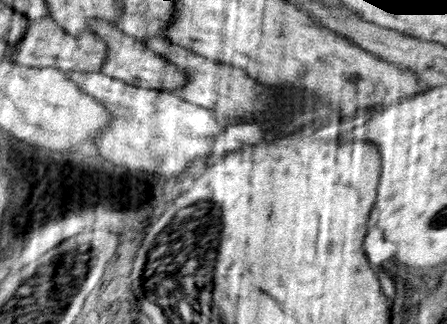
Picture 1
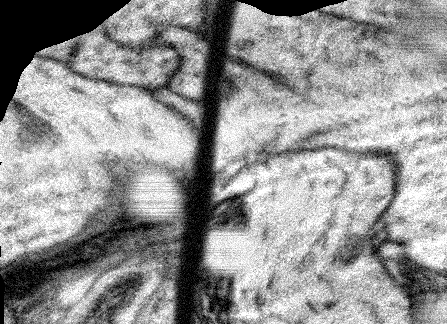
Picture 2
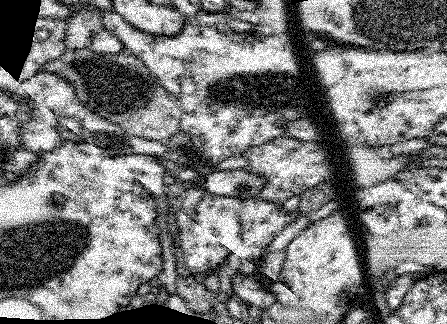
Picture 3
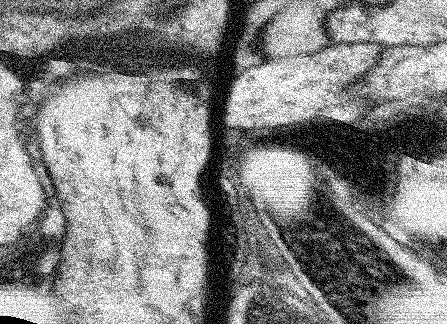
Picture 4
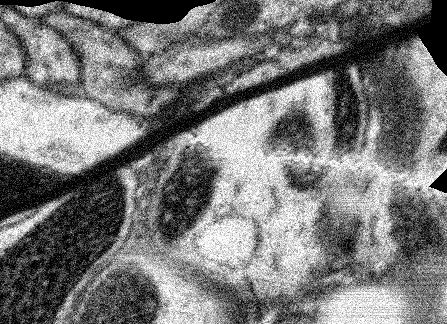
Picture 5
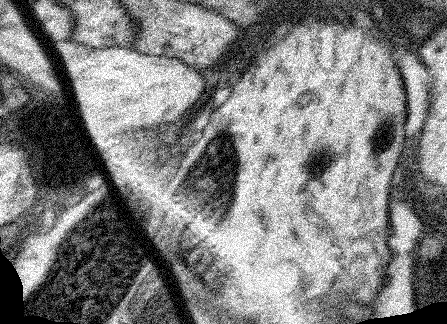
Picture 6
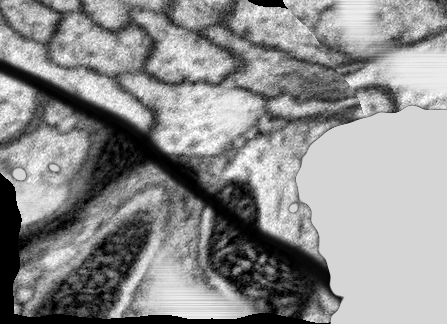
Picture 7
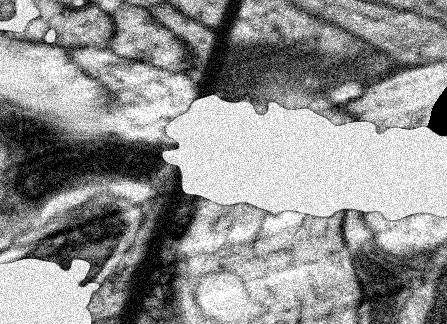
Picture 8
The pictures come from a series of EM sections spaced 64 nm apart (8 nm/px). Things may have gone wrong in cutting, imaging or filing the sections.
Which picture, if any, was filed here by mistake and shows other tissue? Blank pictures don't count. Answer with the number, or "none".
3

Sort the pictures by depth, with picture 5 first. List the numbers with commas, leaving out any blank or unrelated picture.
5, 6, 4, 8, 1, 7, 2

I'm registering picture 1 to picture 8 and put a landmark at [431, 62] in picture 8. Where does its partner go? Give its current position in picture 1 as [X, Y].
[446, 81]

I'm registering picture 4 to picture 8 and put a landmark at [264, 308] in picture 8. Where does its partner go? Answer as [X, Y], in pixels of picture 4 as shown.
[181, 308]

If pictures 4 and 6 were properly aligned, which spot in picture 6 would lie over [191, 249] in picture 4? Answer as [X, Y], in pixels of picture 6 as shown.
[275, 231]

